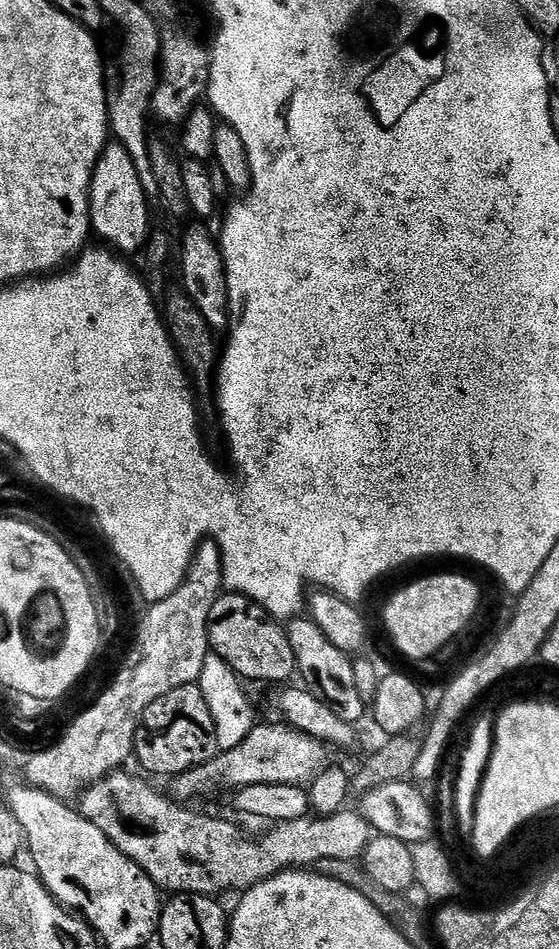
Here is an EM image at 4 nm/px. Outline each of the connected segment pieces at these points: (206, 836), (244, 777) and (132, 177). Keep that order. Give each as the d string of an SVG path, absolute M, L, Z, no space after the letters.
M117 770L95 784L89 784L78 797L78 810L90 822L94 822L94 826L98 826L106 838L110 838L115 848L134 861L155 882L157 888L168 894L211 897L220 894L216 892L243 894L266 878L277 876L280 872L316 866L319 860L359 861L374 835L372 824L360 810L345 810L336 812L333 816L278 822L265 827L268 829L261 836L251 836L242 825L235 824L232 820L203 816L200 812L191 812L190 809L175 804L170 797L151 788L143 780L143 775L140 776L131 776L128 770Z
M287 723L280 724L264 724L253 727L249 736L243 740L238 746L221 751L215 758L209 760L208 763L200 768L191 768L189 772L185 772L182 777L182 783L188 787L188 792L192 796L196 796L199 792L212 792L215 788L229 788L235 790L245 788L251 784L299 784L307 785L312 781L319 772L323 772L329 763L329 749L321 740L316 740L312 736L300 732L298 729L289 726Z
M109 142L104 145L102 154L96 163L96 169L92 175L92 189L88 195L92 210L92 232L100 235L105 245L111 246L117 253L136 252L144 243L147 245L150 240L148 236L148 207L150 201L143 192L142 183L138 178L138 173L134 166L134 158L119 142Z

